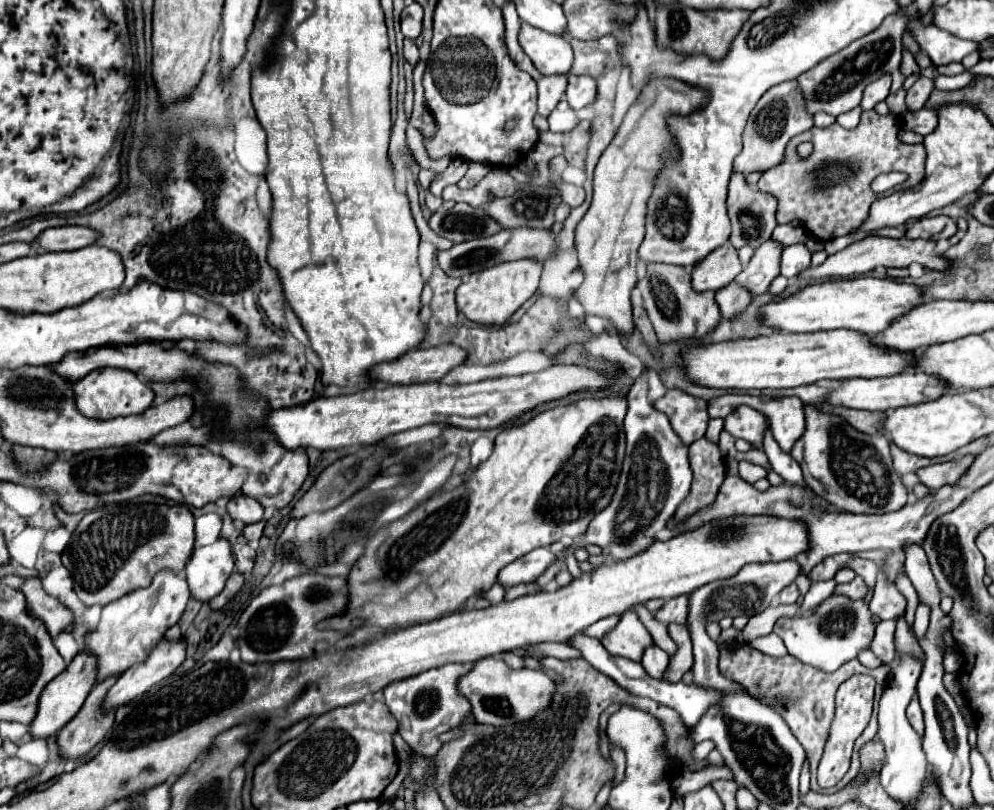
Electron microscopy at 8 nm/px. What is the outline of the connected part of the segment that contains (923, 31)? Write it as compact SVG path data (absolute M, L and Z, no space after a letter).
M920 16L910 18L906 24L906 30L914 36L920 50L924 54L928 54L928 58L936 66L960 62L964 56L976 52L976 48L978 48L978 42L954 38L952 34L946 34L946 32L942 32L930 24L924 24L920 20Z

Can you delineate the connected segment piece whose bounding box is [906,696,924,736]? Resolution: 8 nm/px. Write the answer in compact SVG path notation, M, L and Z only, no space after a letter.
M914 696L914 700L910 702L908 706L908 720L912 724L912 728L922 736L922 726L924 726L924 718L922 718L922 710L920 710L920 704L918 704L918 698Z

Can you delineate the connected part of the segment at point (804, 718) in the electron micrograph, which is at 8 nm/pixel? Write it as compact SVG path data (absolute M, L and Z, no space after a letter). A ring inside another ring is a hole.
M748 644L744 646L738 646L738 648L732 648L732 650L722 650L720 652L720 672L722 676L734 680L736 684L744 686L748 692L752 692L754 696L762 698L766 704L774 706L782 718L788 722L792 734L798 738L798 742L804 746L806 754L808 754L808 760L810 760L810 772L812 772L812 790L814 792L822 792L822 794L834 794L838 788L842 788L846 782L850 782L860 769L859 750L862 747L862 742L868 742L876 736L876 730L878 730L878 720L876 720L876 712L872 716L872 724L866 726L866 730L860 734L854 744L851 765L846 772L846 776L840 780L840 784L836 784L834 788L820 788L818 782L816 782L816 768L818 768L818 762L822 758L822 752L824 752L824 744L826 744L826 738L828 738L828 732L830 732L830 724L834 720L834 696L836 696L836 690L838 686L850 678L852 674L870 674L874 680L876 680L876 694L874 694L874 708L878 708L878 702L880 702L880 694L882 694L882 688L884 688L884 682L890 674L890 668L888 666L880 666L876 670L870 670L866 666L862 666L858 660L850 660L846 664L842 664L836 672L824 672L824 670L818 670L814 666L808 666L808 664L802 664L800 660L792 658L792 656L784 656L784 658L774 658L774 656L766 656L754 648L750 648ZM780 698L790 698L790 704L788 706L780 706L778 700Z

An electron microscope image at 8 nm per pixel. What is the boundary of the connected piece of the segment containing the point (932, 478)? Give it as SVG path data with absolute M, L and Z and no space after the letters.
M964 456L958 462L952 460L952 462L944 462L944 464L932 464L932 466L920 468L916 474L918 474L918 478L924 486L928 486L932 490L938 490L938 488L948 486L948 484L958 484L960 478L972 466L974 458L976 456Z

